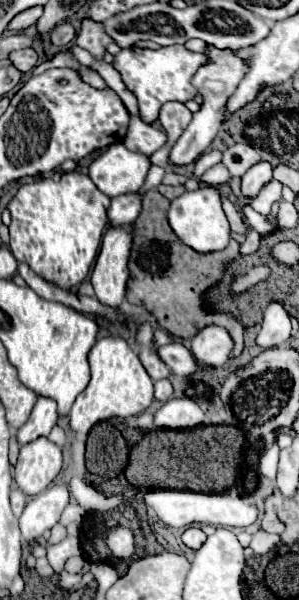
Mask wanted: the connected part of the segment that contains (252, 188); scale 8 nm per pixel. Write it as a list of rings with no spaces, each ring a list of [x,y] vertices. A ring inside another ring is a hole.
[[[265,160],[251,166],[243,176],[243,184],[241,184],[243,196],[253,198],[253,192],[257,192],[257,188],[261,188],[261,184],[265,184],[265,180],[271,180],[271,172],[273,172],[273,166],[271,166],[271,162],[265,162]]]

